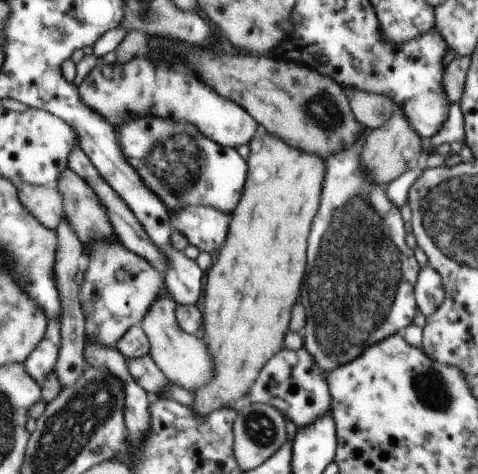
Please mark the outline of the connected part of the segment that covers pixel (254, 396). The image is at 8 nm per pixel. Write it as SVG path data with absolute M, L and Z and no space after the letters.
M305 347L275 354L275 358L271 358L259 373L258 380L251 386L247 396L252 403L265 403L278 408L283 414L287 414L287 418L297 429L313 425L333 408L333 395L330 393L326 374Z

